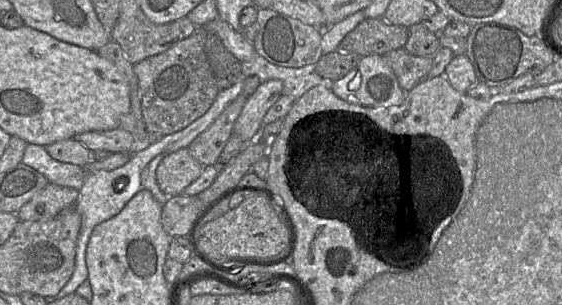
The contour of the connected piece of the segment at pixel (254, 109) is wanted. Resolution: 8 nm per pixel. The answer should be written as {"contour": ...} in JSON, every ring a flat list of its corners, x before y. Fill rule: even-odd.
{"contour":[[278,79,261,82,247,101,236,120,233,132,244,143,255,140,260,134,263,119,270,107,283,94,283,82]]}

